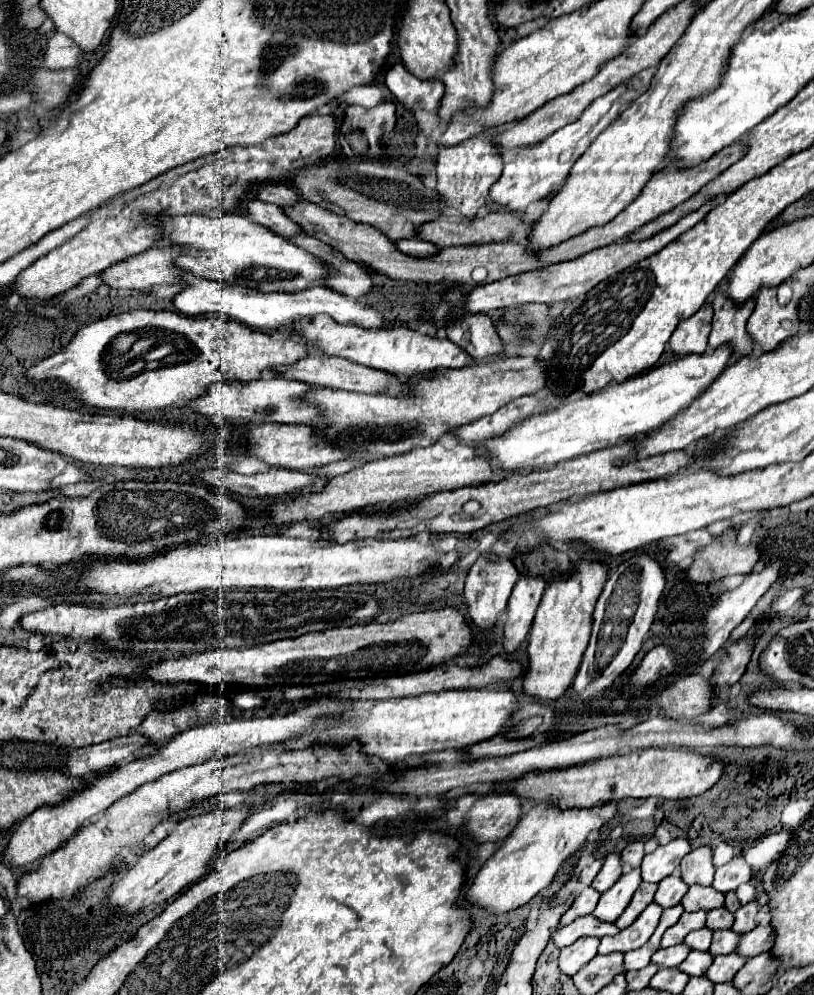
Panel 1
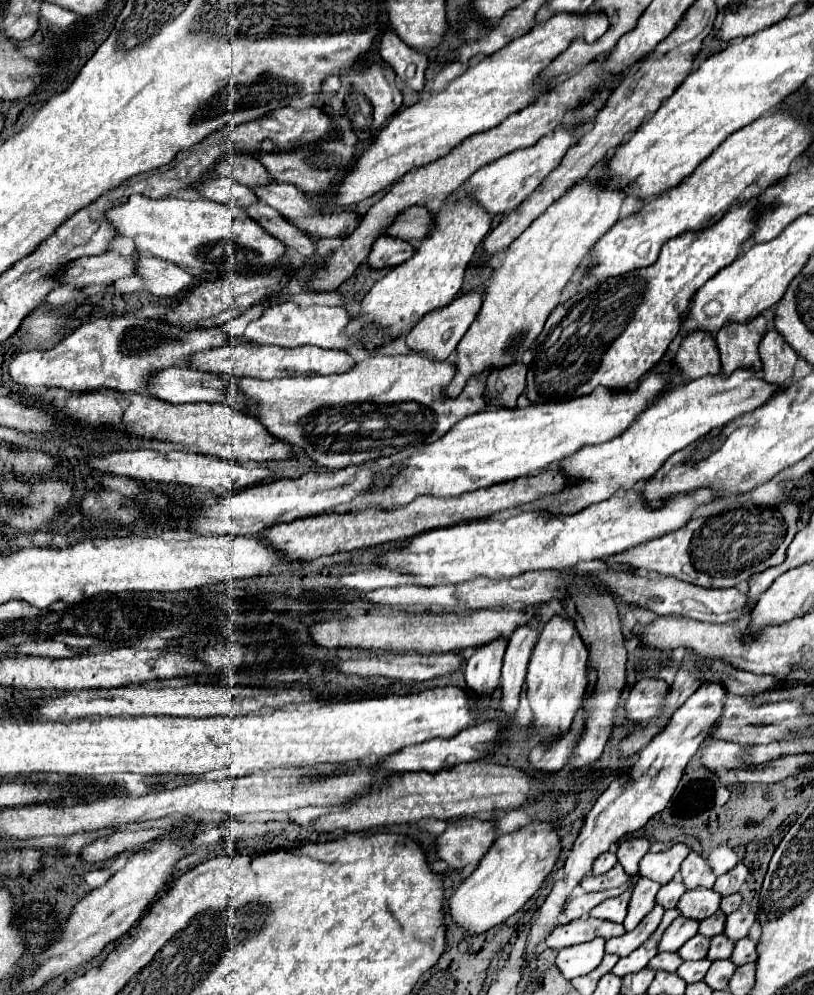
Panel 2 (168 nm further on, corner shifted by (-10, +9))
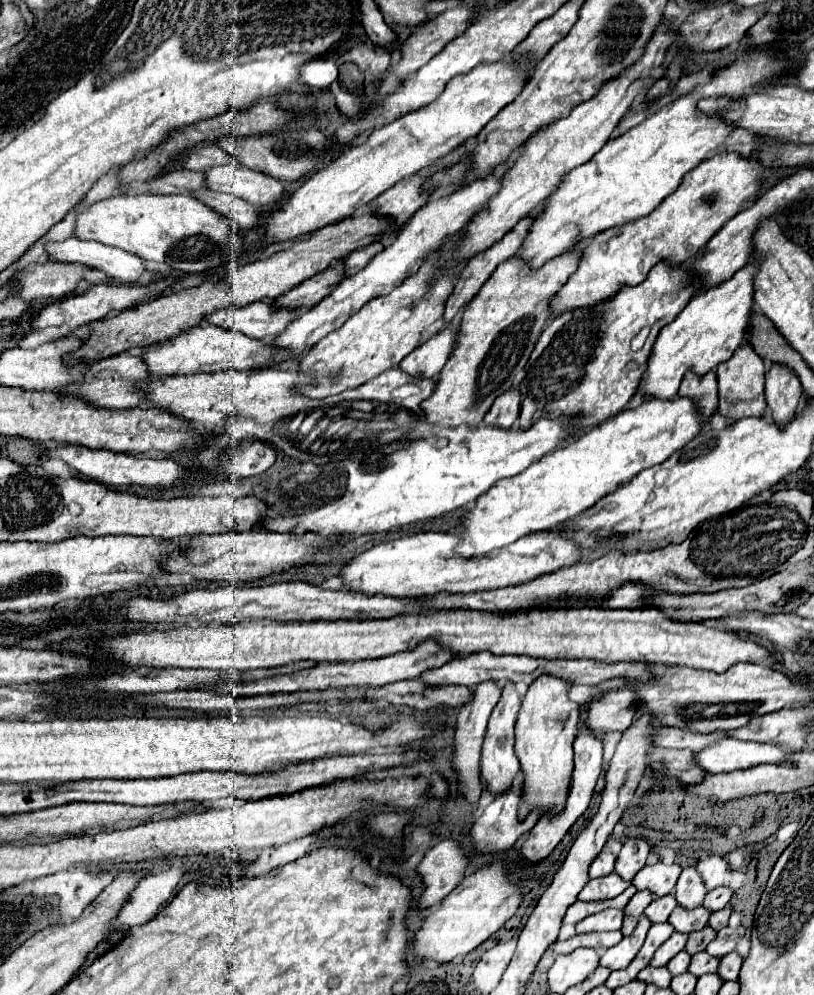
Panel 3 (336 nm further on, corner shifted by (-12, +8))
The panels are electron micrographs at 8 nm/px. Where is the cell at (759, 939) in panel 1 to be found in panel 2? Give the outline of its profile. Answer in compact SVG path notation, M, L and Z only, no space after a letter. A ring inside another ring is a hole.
M745 937L741 941L735 943L735 949L733 949L733 963L735 965L745 965L745 963L751 963L757 959L757 945L759 945L759 939L751 939L751 937Z

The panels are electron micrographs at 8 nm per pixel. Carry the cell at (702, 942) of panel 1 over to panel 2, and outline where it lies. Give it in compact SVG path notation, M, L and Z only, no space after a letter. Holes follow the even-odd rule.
M697 933L697 935L693 935L689 941L685 941L685 945L679 949L679 951L681 951L681 957L683 957L685 961L703 959L703 957L707 957L709 943L711 943L711 937L705 937L705 935Z

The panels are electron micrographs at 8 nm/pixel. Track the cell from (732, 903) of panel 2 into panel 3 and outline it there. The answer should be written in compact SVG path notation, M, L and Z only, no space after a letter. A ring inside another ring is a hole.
M725 906L723 910L719 910L719 912L711 914L711 916L709 916L709 926L711 926L715 932L719 932L721 928L725 928L725 926L727 926L729 914L731 914L731 908L729 908L729 906Z

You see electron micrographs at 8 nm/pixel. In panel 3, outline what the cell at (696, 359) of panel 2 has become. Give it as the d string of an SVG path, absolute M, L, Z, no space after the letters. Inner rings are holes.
M687 372L681 388L679 388L679 396L687 396L695 402L695 406L699 408L699 414L703 418L711 418L717 412L717 376L715 372L705 374L703 378L695 376L693 372Z

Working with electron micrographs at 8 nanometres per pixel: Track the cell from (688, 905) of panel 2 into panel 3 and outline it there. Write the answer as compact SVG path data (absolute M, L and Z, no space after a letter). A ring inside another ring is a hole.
M677 906L669 916L669 924L675 928L675 932L689 934L693 930L705 928L707 920L709 920L709 914L711 912L703 910L703 906L695 908L695 910L683 910L681 906Z

